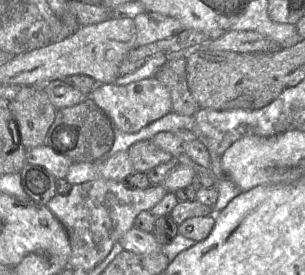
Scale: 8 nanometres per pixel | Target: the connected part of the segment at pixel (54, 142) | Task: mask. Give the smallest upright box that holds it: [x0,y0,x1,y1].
[45,98,114,163]

